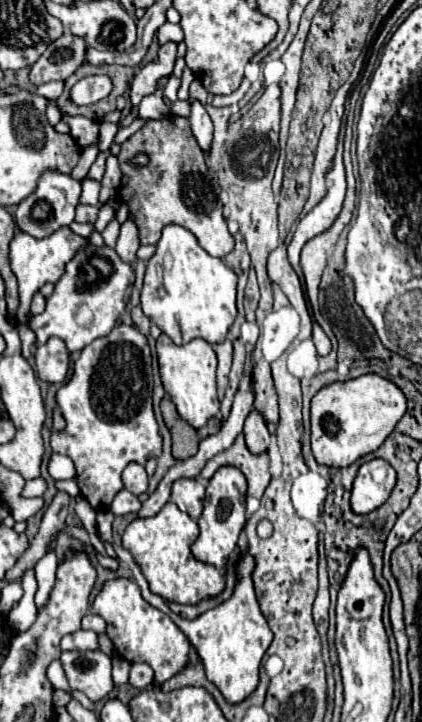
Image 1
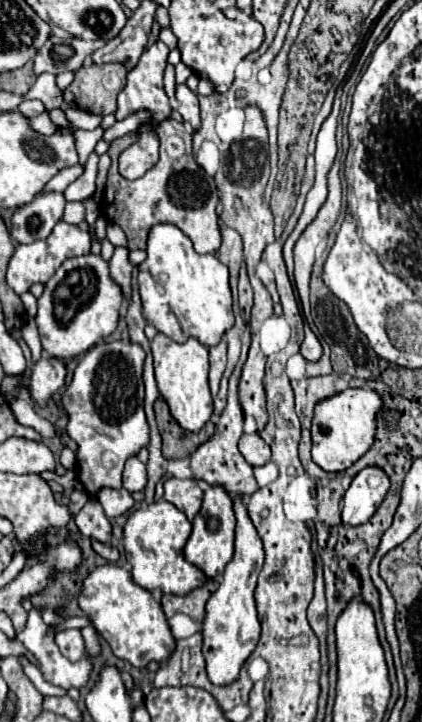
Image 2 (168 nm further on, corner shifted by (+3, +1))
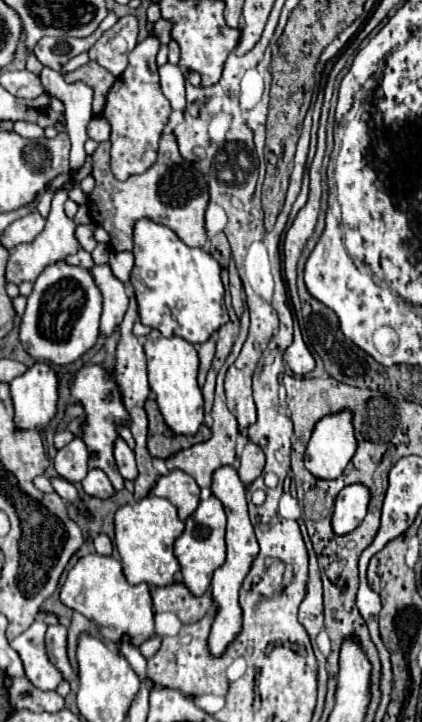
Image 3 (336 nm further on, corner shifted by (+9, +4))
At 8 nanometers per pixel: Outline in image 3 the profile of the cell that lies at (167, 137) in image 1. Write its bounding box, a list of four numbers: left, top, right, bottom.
[89,134,209,250]

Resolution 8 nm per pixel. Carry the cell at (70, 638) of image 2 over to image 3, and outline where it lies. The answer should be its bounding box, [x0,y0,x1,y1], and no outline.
[45,624,73,680]

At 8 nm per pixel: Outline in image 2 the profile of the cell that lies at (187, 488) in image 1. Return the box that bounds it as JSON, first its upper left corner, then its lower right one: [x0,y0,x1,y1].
[165,479,203,521]

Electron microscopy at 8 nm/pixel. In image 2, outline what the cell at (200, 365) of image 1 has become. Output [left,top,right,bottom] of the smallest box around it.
[151,333,213,433]

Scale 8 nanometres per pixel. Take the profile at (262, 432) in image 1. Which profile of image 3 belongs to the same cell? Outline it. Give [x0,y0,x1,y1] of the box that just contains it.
[239,440,265,484]

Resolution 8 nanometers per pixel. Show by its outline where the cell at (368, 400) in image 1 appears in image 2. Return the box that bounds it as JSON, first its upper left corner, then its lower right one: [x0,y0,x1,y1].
[311,389,383,473]

